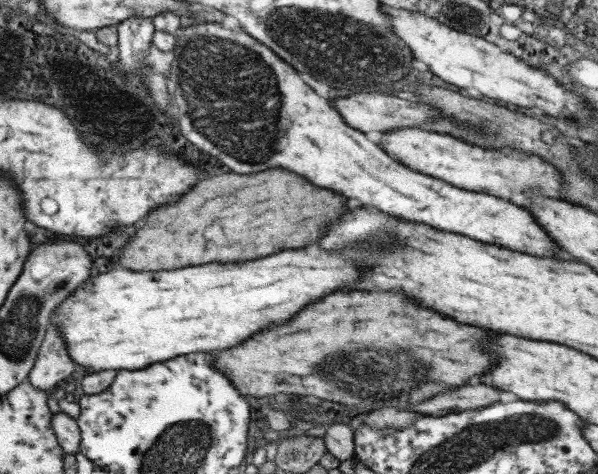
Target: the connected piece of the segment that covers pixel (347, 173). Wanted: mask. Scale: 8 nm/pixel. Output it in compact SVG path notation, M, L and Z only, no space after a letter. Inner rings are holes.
M203 23L182 27L177 36L169 81L172 99L178 106L176 122L180 124L180 132L200 150L216 156L232 172L256 174L270 168L284 168L304 176L314 186L334 190L346 198L354 198L358 200L356 204L376 206L378 210L395 217L538 257L568 257L566 250L562 250L554 242L554 238L546 234L546 230L534 220L534 216L527 209L490 194L464 190L403 167L379 145L368 140L361 130L348 126L340 113L330 106L330 100L318 96L271 48L251 38L246 32L238 33L222 24ZM248 120L256 120L256 132L250 130Z

